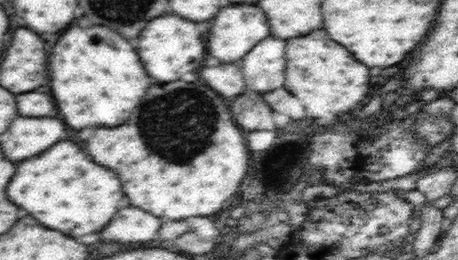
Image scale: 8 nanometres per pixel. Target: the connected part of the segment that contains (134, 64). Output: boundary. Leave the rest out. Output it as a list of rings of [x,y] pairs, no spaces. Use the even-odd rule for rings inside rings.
[[[107,26],[67,28],[51,50],[49,76],[57,108],[63,120],[75,130],[89,124],[119,126],[131,116],[149,86],[155,84],[155,80],[145,72],[131,42]]]

